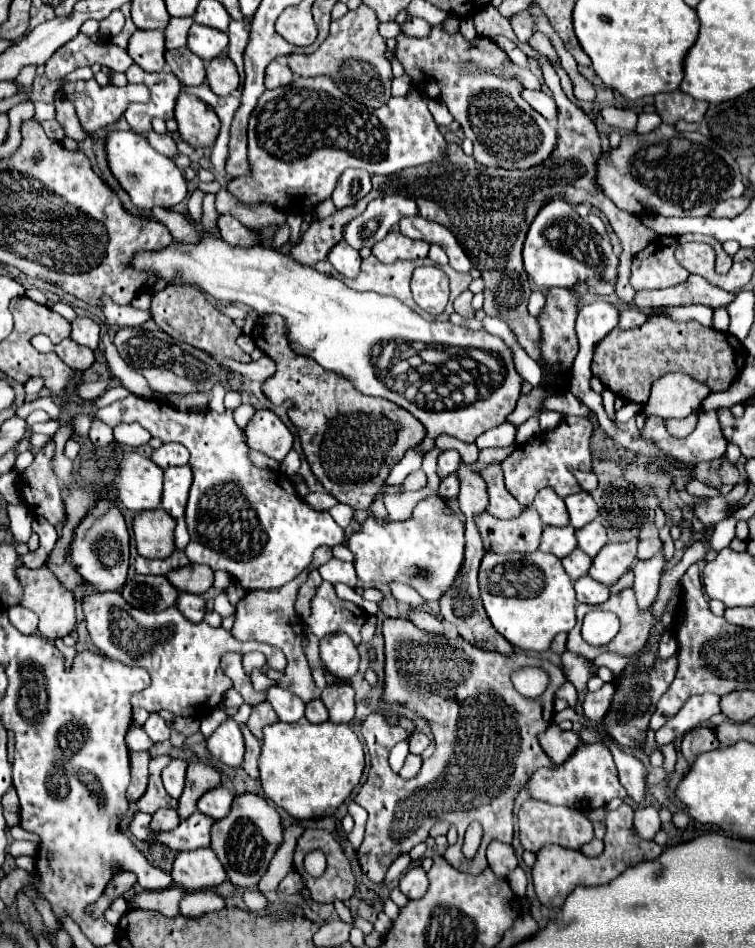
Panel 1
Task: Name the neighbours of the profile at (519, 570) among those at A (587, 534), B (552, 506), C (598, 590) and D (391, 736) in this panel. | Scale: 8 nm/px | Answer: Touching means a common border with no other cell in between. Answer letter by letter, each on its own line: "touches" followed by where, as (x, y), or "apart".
A: apart
B: apart
C: touches (574, 592)
D: touches (525, 652)

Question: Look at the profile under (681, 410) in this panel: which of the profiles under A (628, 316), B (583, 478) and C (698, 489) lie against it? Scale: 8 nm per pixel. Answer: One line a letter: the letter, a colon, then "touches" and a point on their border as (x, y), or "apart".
A: apart
B: apart
C: apart

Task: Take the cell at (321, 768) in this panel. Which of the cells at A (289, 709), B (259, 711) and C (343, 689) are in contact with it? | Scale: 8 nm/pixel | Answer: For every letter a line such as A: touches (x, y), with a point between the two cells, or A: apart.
A: touches (289, 722)
B: touches (263, 729)
C: touches (328, 715)

